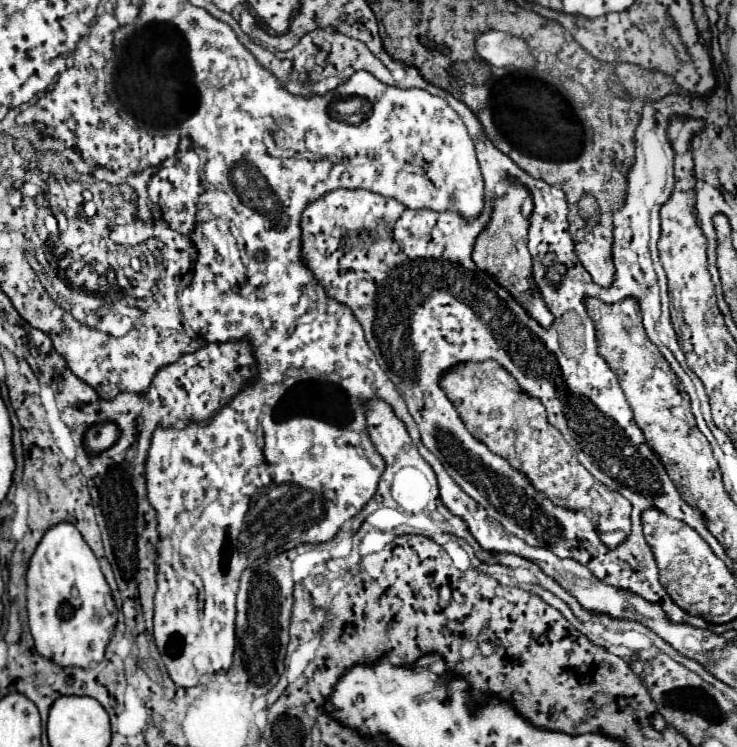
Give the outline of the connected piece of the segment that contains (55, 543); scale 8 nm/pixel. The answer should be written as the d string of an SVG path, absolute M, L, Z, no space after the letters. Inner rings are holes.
M59 522L51 526L27 568L27 612L35 650L59 666L81 666L99 662L105 656L107 642L117 624L117 608L111 590L89 544L85 544L77 526Z

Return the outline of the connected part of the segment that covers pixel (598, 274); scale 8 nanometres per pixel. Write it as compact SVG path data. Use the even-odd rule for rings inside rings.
M601 260L601 264L585 264L583 266L595 284L607 288L613 282L613 260Z

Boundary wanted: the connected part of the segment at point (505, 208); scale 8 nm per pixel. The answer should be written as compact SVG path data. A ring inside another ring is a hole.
M509 186L509 192L503 198L497 198L493 204L491 224L477 236L473 248L473 260L481 270L493 274L493 278L543 326L543 298L533 280L533 258L529 256L527 248L527 232L529 232L529 216L533 212L533 198L527 188L523 186Z

